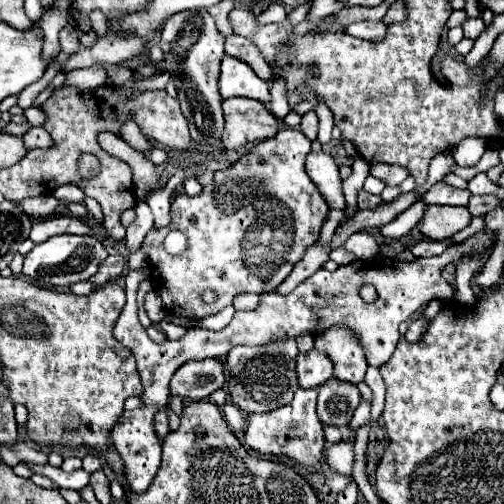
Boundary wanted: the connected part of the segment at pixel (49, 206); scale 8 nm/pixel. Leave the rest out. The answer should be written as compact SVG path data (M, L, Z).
M49 194L49 196L37 196L37 198L25 198L21 202L23 206L23 212L31 218L47 218L47 216L53 216L59 208L59 200Z

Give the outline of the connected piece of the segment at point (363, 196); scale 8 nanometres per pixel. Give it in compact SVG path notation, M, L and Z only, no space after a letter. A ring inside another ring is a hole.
M359 190L359 208L363 210L363 208L375 208L375 206L379 206L381 204L381 198L379 196L373 196L373 194L369 194L369 192L363 192L363 190Z

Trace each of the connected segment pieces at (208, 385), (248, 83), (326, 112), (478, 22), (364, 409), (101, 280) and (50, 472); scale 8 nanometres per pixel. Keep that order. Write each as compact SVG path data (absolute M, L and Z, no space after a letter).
M215 358L185 362L171 378L171 392L189 400L209 398L211 392L225 386L223 362Z
M223 56L221 62L221 76L219 76L219 92L223 98L243 96L253 98L259 102L269 102L269 88L267 84L253 72L253 68L233 56Z
M317 102L313 110L317 112L317 118L319 118L319 136L317 136L317 140L319 140L321 146L327 146L329 140L331 140L333 114L331 114L331 110L327 108L327 104L323 104L323 102Z
M467 18L465 24L463 24L463 30L465 30L465 36L467 38L477 38L485 28L485 22L481 18Z
M361 400L361 404L357 406L357 410L355 410L355 414L353 414L351 422L349 422L349 426L351 426L353 430L357 430L357 428L365 426L365 424L367 424L367 420L369 420L369 410L371 410L371 402Z
M115 254L115 256L107 256L107 260L101 264L99 272L95 276L89 278L89 282L93 284L107 284L107 282L113 282L117 280L125 270L125 258L121 254Z
M33 466L33 472L43 474L51 478L57 488L71 488L71 490L83 490L89 484L89 474L85 470L75 470L75 472L63 472L61 468L53 466Z

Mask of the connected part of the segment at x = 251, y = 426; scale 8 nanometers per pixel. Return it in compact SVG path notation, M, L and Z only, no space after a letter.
M299 388L295 392L295 398L289 406L277 408L273 412L265 414L249 414L247 430L245 430L245 446L259 452L259 454L285 454L301 464L305 464L309 470L319 468L323 462L325 452L325 438L323 438L323 426L317 416L317 394L319 388Z

